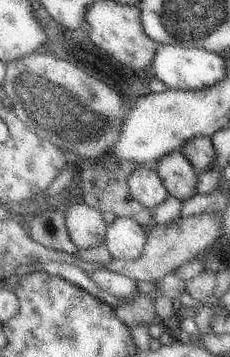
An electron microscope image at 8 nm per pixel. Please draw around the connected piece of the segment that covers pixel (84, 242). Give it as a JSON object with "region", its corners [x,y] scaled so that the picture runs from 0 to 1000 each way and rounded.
{"region":[[[335,560],[278,577],[278,591],[300,661],[339,697],[391,697],[452,683],[470,627],[430,585]]]}

